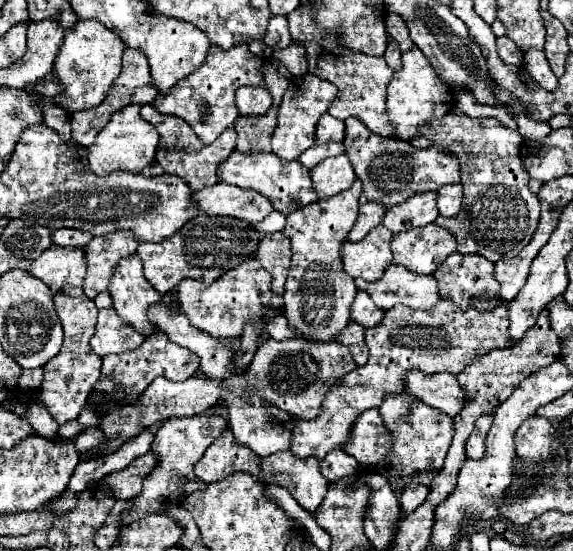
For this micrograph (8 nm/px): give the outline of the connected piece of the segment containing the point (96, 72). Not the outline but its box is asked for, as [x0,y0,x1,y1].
[55,19,125,111]

